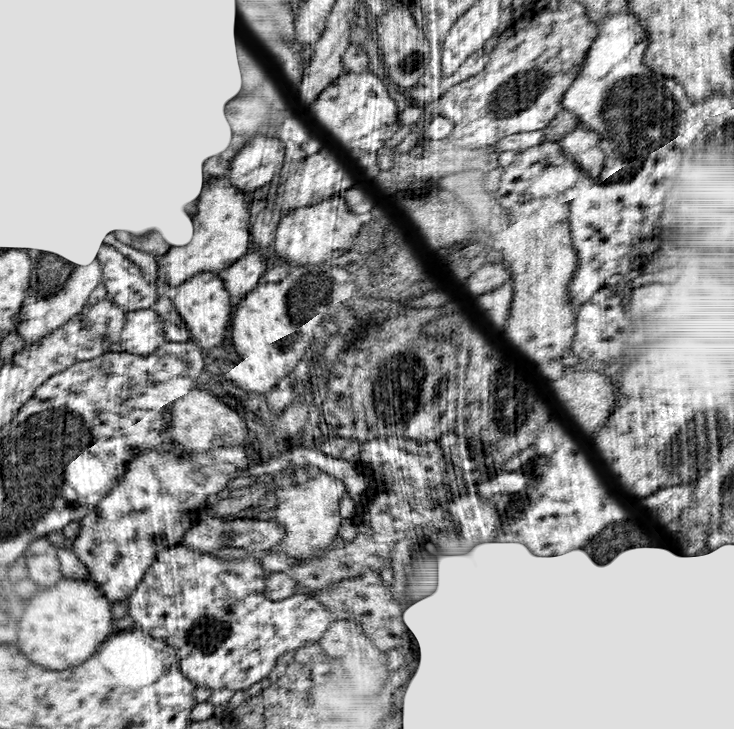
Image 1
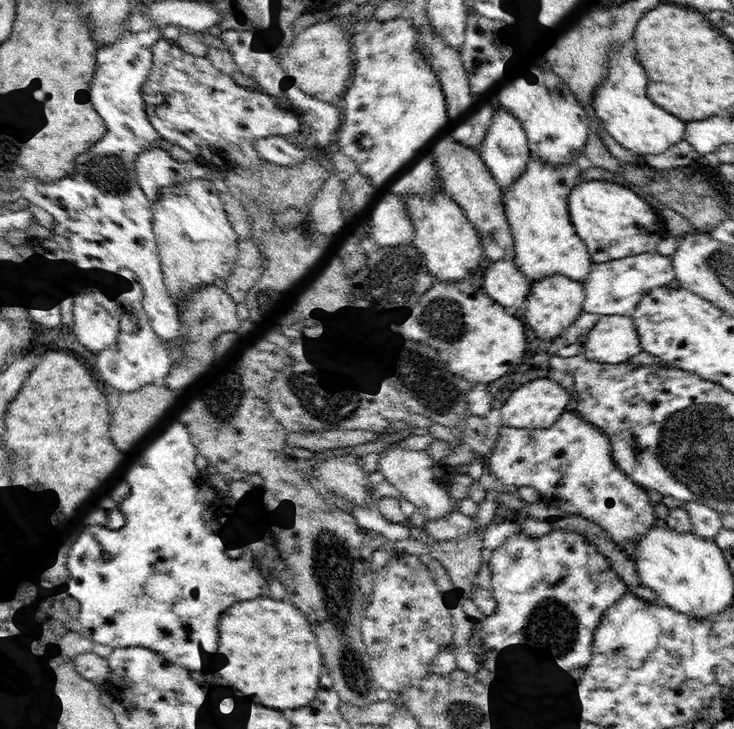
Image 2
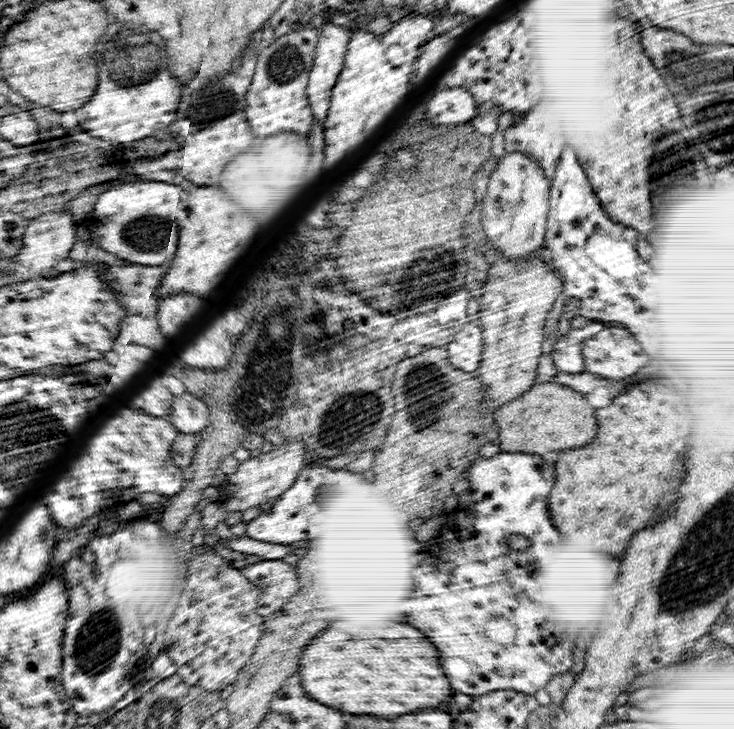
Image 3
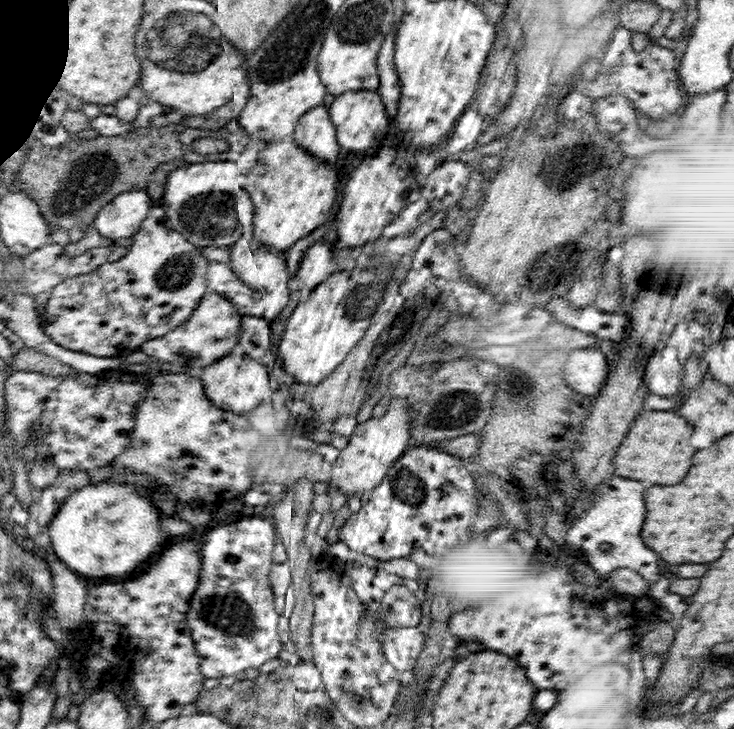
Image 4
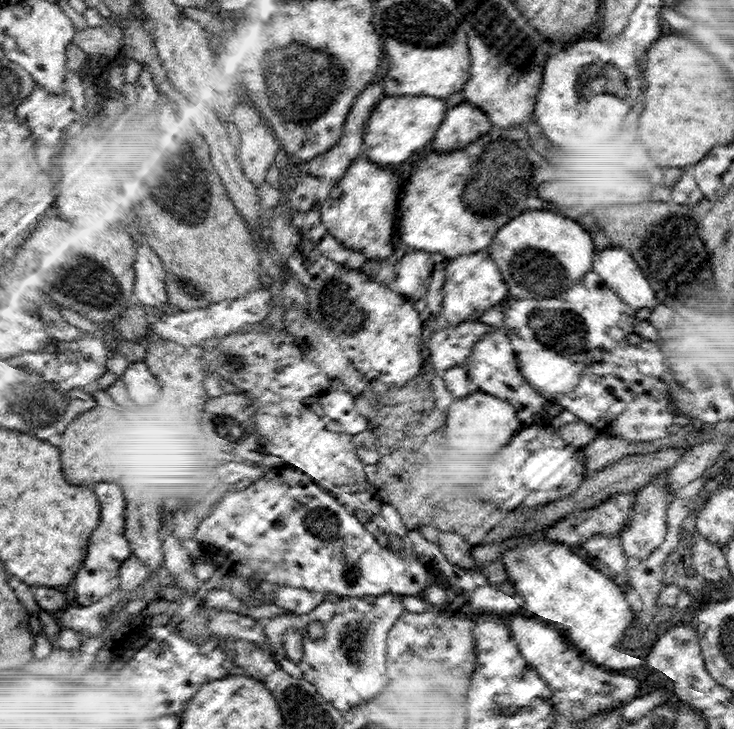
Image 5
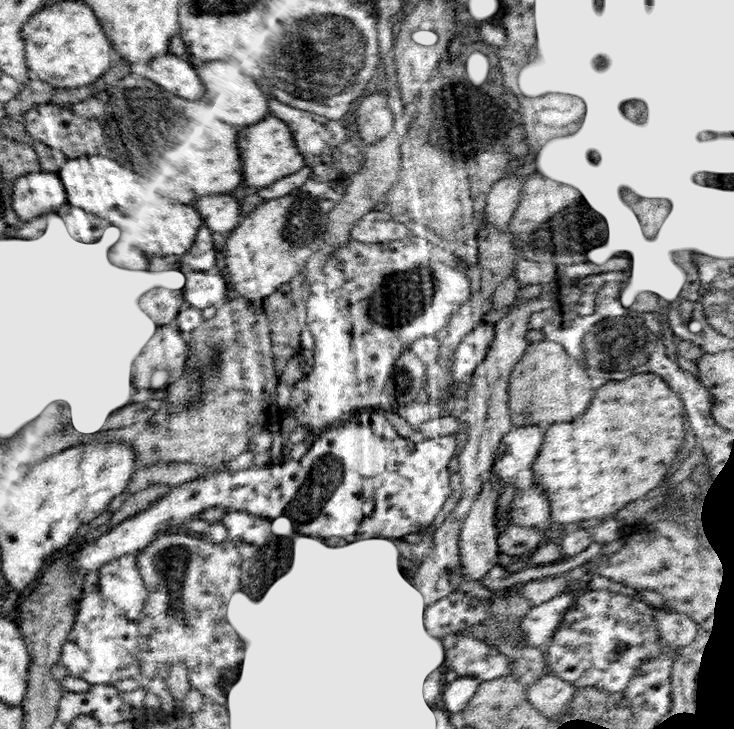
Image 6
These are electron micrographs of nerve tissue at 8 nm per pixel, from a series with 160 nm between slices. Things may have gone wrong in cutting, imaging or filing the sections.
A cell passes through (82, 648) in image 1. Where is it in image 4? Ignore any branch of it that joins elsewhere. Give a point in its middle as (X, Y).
(106, 531)

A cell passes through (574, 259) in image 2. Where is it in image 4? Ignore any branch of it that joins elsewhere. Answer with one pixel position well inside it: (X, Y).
(292, 195)

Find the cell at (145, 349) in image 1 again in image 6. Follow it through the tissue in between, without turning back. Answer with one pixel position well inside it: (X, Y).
(156, 304)

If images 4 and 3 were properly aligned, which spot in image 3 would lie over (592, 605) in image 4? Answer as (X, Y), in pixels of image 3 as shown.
(507, 608)

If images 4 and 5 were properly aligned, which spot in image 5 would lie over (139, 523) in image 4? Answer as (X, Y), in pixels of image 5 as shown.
(548, 604)

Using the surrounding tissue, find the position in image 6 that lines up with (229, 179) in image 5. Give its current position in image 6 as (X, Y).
(397, 133)

